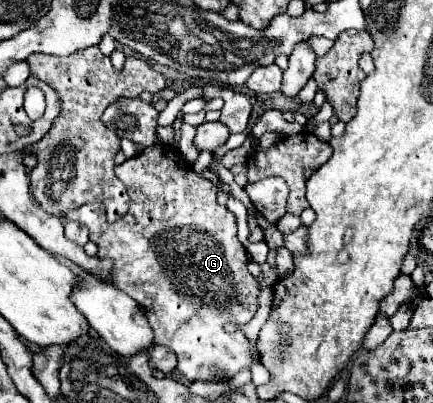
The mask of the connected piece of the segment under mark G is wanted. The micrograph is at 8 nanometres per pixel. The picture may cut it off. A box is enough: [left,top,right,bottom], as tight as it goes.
[66,144,260,380]

